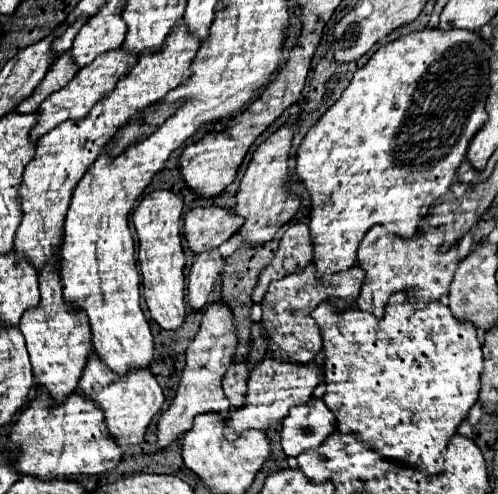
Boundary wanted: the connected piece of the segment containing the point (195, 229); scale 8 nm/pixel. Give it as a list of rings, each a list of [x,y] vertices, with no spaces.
[[[194,207],[184,217],[184,237],[192,253],[202,253],[220,247],[240,227],[242,217],[222,207]]]

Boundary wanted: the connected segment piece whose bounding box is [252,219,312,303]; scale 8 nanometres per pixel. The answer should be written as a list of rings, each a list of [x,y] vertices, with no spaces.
[[[304,219],[300,223],[290,225],[288,231],[284,233],[274,259],[260,273],[260,279],[252,293],[252,301],[254,303],[262,301],[264,293],[268,291],[270,281],[304,271],[304,267],[310,263],[312,263],[312,239],[308,231],[308,223]]]

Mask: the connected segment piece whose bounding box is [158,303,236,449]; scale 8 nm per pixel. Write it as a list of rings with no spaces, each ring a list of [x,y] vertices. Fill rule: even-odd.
[[[214,303],[206,309],[202,317],[202,325],[194,337],[194,341],[186,349],[186,367],[182,373],[182,381],[178,391],[170,403],[170,407],[158,419],[158,447],[166,449],[182,437],[192,425],[194,417],[200,413],[220,413],[226,417],[230,411],[230,401],[224,397],[222,391],[222,375],[232,363],[232,355],[236,351],[236,333],[234,333],[234,317],[230,309],[222,303]]]

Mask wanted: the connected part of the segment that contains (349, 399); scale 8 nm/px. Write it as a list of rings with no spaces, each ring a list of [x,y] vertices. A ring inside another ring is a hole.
[[[394,293],[382,319],[356,307],[338,313],[332,303],[324,303],[324,403],[334,413],[340,433],[356,433],[368,449],[376,449],[388,461],[414,467],[424,475],[444,473],[442,453],[478,399],[482,365],[478,331],[454,319],[440,301],[416,309],[404,293]]]

